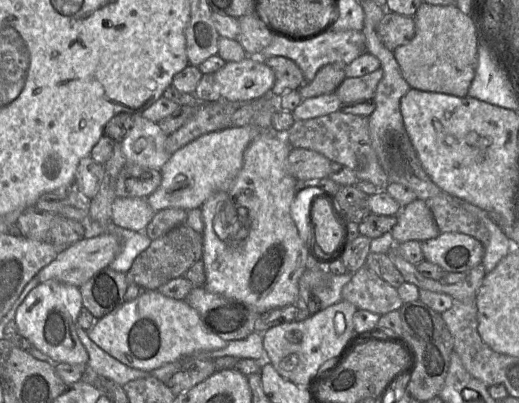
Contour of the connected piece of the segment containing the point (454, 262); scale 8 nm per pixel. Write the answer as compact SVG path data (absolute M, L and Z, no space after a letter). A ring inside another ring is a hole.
M440 233L421 244L424 260L448 272L468 272L482 263L485 248L480 241L463 233Z

